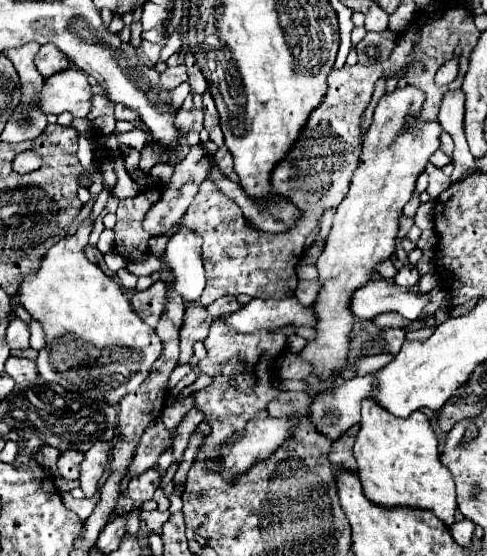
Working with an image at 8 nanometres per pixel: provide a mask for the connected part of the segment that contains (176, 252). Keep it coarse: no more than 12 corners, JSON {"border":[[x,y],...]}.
{"border":[[181,225],[165,249],[175,277],[173,289],[185,303],[205,287],[201,243]]}

